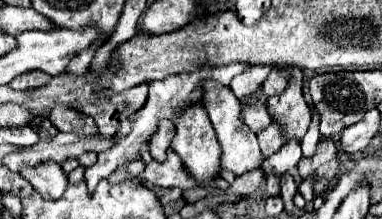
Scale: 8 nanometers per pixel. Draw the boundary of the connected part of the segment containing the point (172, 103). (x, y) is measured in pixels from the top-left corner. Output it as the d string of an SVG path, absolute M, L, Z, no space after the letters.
M229 64L229 66L223 66L223 68L201 68L201 70L195 70L195 72L189 72L189 74L177 74L177 76L167 76L165 80L149 82L149 98L147 98L145 106L141 110L137 110L137 114L131 114L125 122L121 122L121 128L117 132L117 136L119 136L117 144L111 150L101 152L97 162L93 166L85 168L85 178L83 180L89 186L89 192L93 192L93 188L97 188L97 184L103 178L109 178L109 174L113 174L119 166L129 164L129 162L141 158L141 146L145 142L149 142L149 138L157 132L157 126L159 126L161 118L173 120L187 106L199 102L201 96L203 96L201 82L205 82L205 80L217 80L217 82L229 86L231 78L241 74L241 72L245 72L247 68L249 68L249 64Z

